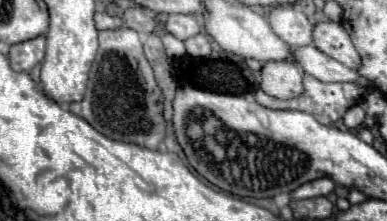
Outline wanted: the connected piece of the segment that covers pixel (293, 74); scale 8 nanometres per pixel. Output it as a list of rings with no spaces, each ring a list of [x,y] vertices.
[[[262,62],[260,88],[274,98],[294,98],[302,92],[302,70],[296,62]]]

